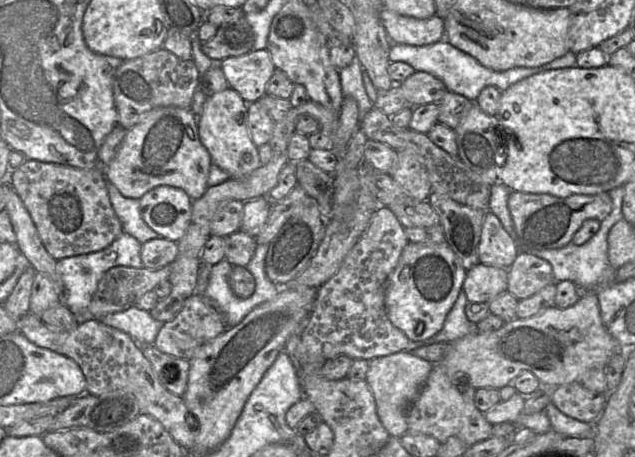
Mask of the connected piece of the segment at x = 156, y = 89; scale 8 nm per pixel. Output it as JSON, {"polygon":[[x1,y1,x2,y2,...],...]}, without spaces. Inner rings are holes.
{"polygon":[[164,47,131,60,123,60,113,79,118,125,128,130,145,113,157,107,190,108,199,81,200,75,193,59,183,60]]}

